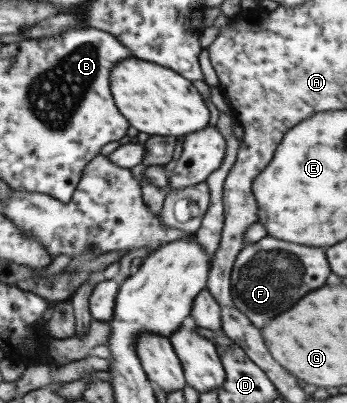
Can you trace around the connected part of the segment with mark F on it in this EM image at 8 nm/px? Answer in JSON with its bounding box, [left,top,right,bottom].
[229,236,330,328]

